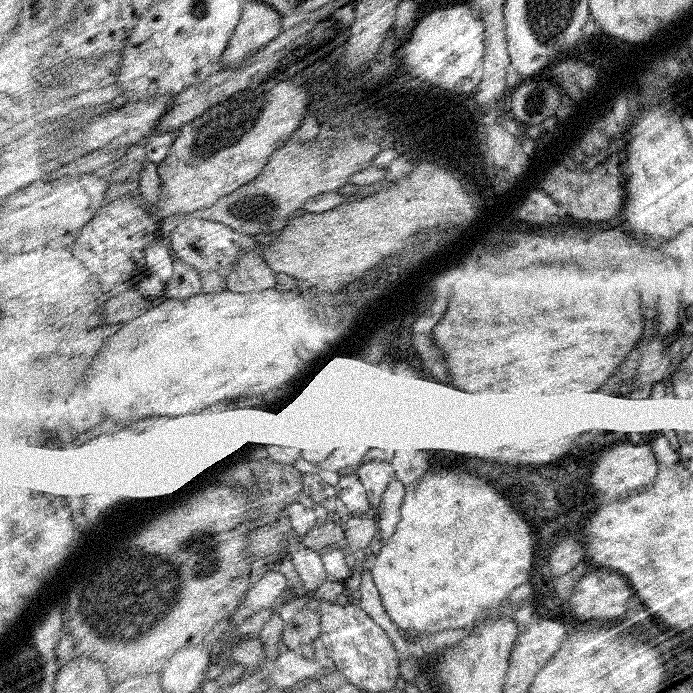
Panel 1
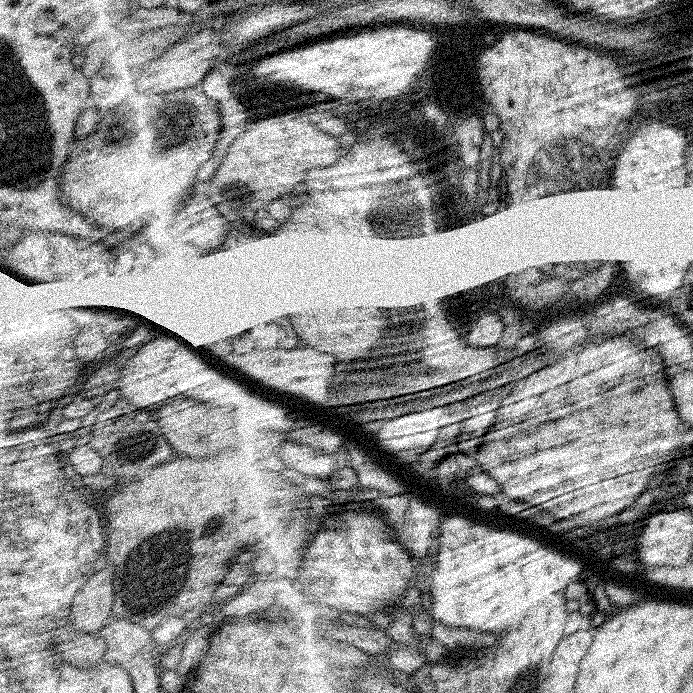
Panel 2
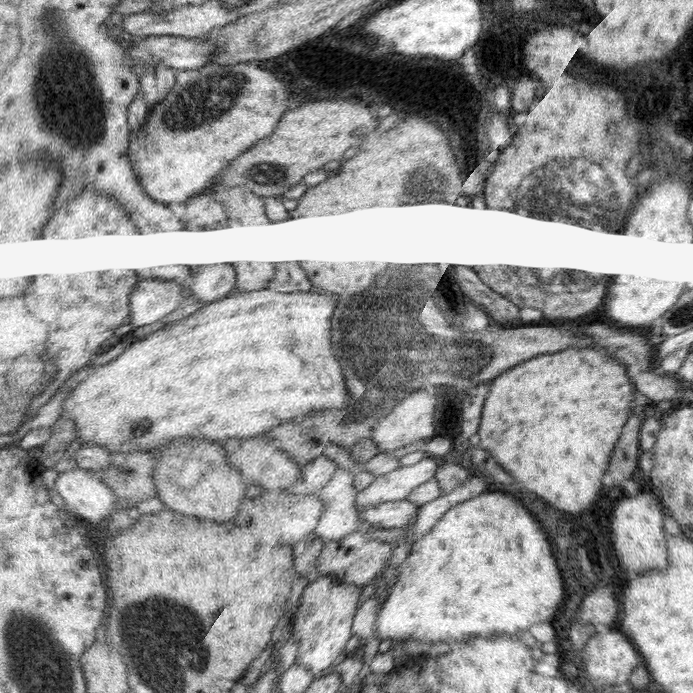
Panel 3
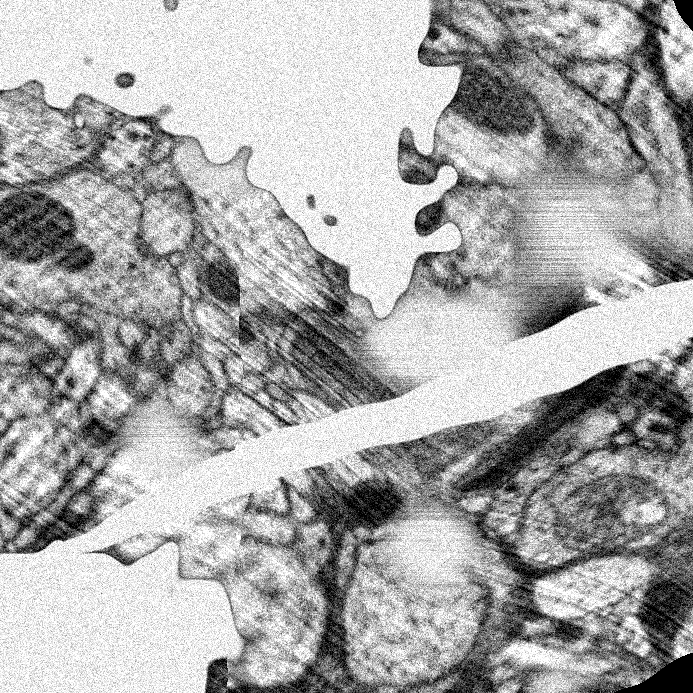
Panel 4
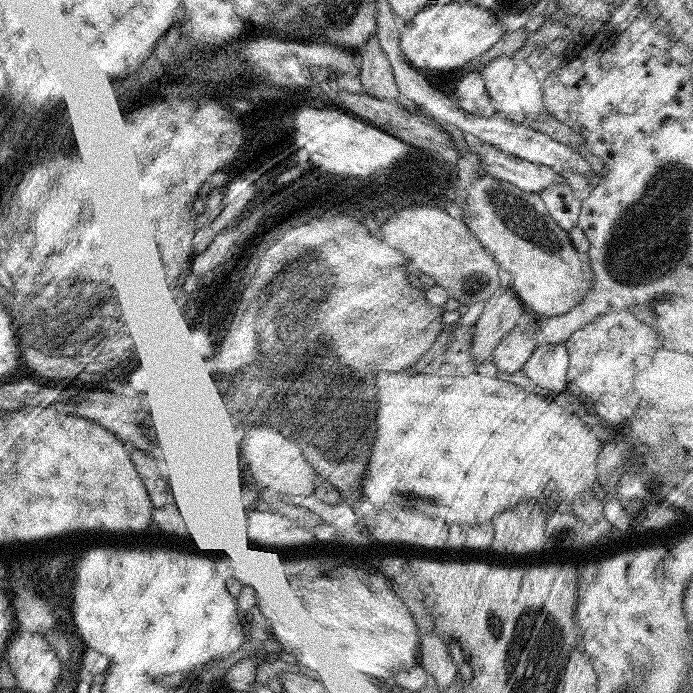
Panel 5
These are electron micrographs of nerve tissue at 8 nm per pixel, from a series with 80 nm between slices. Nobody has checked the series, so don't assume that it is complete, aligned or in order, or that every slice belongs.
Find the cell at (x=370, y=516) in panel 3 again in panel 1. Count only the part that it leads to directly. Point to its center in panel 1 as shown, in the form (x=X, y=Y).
(x=374, y=478)

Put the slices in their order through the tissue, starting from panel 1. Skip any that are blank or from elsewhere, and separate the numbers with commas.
1, 4, 3, 5, 2

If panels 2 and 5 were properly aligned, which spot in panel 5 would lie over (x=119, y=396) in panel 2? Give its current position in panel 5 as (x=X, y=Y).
(x=586, y=470)

